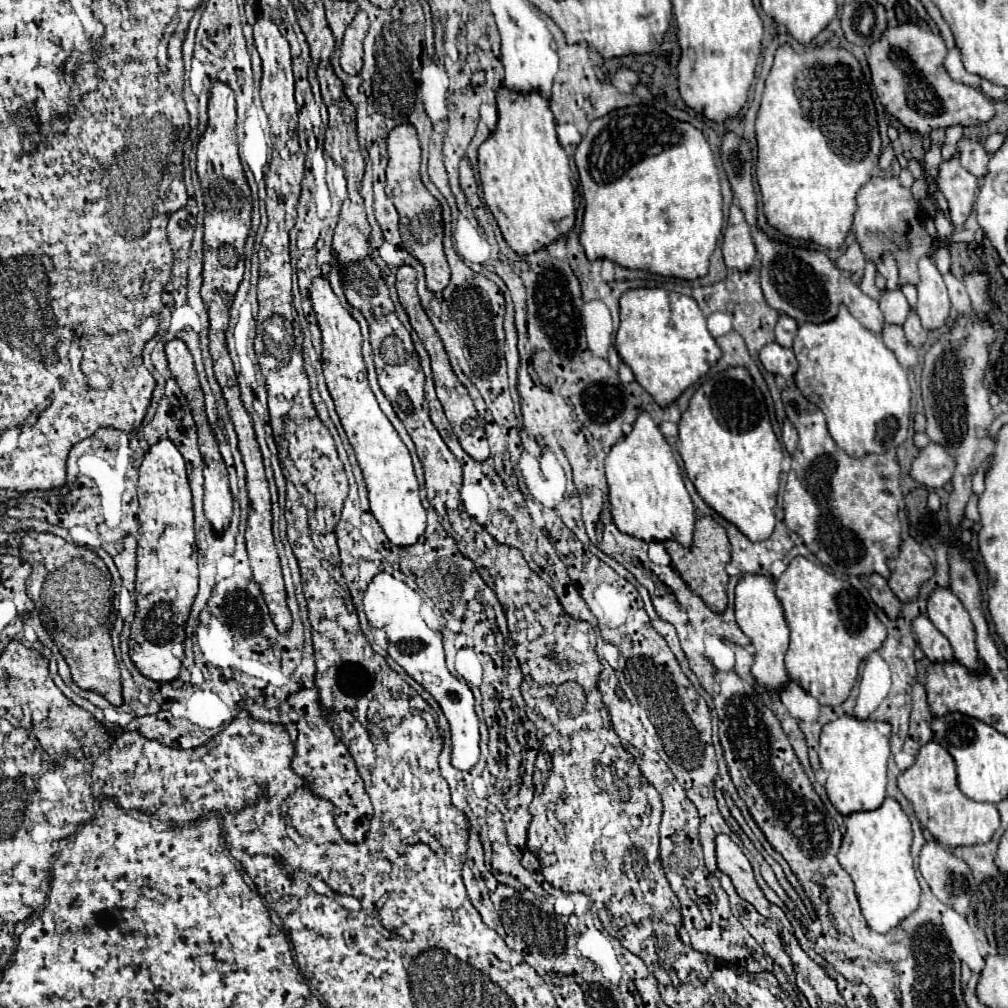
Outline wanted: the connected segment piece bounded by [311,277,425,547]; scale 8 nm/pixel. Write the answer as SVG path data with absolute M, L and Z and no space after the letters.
M325 277L313 279L311 303L323 333L323 375L335 401L337 415L341 417L347 439L353 445L357 463L363 471L369 489L371 513L393 545L413 545L425 533L425 509L419 499L419 483L411 465L409 449L401 441L387 415L381 411L369 387L367 369L361 355L359 323L341 305Z

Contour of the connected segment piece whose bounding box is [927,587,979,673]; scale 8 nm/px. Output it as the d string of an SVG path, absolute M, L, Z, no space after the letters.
M939 587L929 593L927 617L949 639L955 659L979 673L979 657L975 649L975 629L971 617L951 589Z

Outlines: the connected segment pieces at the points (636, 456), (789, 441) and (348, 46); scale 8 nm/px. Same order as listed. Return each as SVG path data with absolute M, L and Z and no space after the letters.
M639 413L633 431L611 447L605 457L605 473L613 521L623 533L631 533L643 541L673 539L681 545L691 545L695 507L671 447L649 413Z
M791 421L783 423L783 435L781 437L783 437L783 443L785 443L789 455L793 455L797 449L797 429L791 425Z
M359 11L345 31L341 47L341 67L349 75L357 75L363 67L363 39L369 29L369 19L365 11Z

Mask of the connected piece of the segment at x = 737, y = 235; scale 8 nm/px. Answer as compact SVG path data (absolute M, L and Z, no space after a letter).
M733 205L729 213L723 239L723 259L729 269L737 269L741 273L749 271L757 263L757 251L751 239L749 225L745 223L743 211L737 205Z

